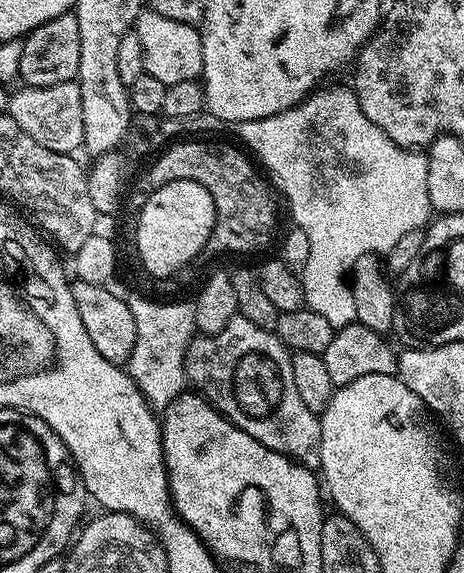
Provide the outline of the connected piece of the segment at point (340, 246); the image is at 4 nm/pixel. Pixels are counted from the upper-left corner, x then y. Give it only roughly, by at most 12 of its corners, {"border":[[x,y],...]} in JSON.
{"border":[[351,87],[238,125],[310,238],[304,303],[335,330],[346,283],[433,210],[425,153]]}

